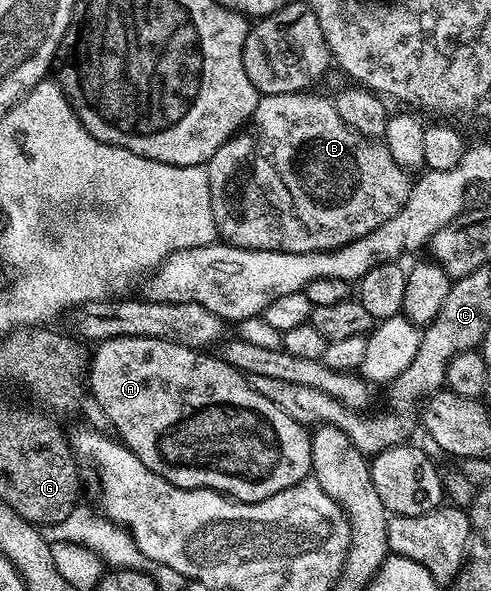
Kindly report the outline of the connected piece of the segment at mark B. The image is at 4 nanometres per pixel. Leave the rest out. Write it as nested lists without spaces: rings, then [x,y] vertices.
[[[295,91],[285,95],[261,95],[260,100],[256,102],[256,108],[246,129],[225,141],[208,160],[206,166],[210,181],[210,201],[216,222],[216,233],[228,246],[241,247],[251,251],[281,251],[282,253],[334,251],[337,247],[344,247],[355,239],[366,237],[368,233],[378,229],[386,221],[390,221],[390,217],[394,217],[394,213],[398,213],[398,209],[402,209],[402,205],[406,205],[406,197],[410,193],[413,180],[410,178],[409,172],[400,167],[398,161],[394,161],[394,157],[385,143],[380,139],[371,139],[350,129],[350,125],[346,125],[338,117],[331,98],[325,97],[323,99],[320,95],[312,94],[316,93]]]

